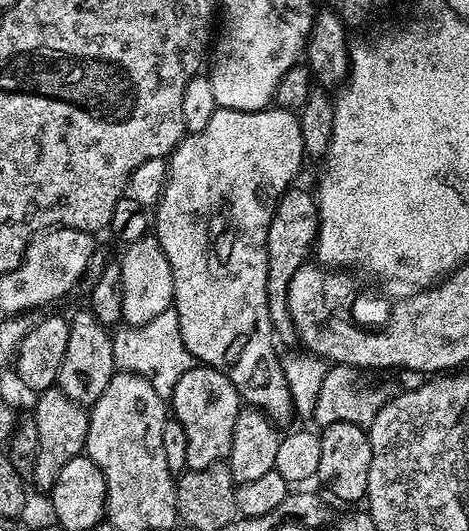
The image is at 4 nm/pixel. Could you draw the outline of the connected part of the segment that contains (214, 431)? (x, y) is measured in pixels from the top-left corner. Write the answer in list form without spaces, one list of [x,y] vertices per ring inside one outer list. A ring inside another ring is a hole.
[[[196,364],[176,382],[170,397],[175,421],[182,424],[186,432],[187,464],[189,470],[209,467],[210,464],[225,461],[233,439],[234,424],[242,409],[242,399],[229,378],[216,369]]]

